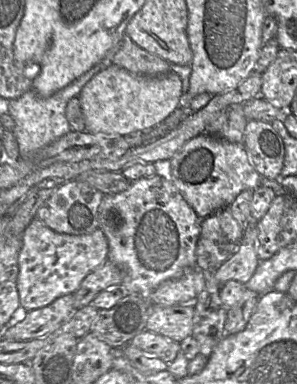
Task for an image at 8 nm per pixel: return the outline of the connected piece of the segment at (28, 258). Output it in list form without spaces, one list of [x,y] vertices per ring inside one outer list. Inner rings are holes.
[[[34,218],[22,234],[18,258],[20,306],[29,312],[46,307],[61,296],[75,293],[84,278],[104,264],[107,256],[108,240],[100,228],[86,235],[69,235],[55,232]]]

